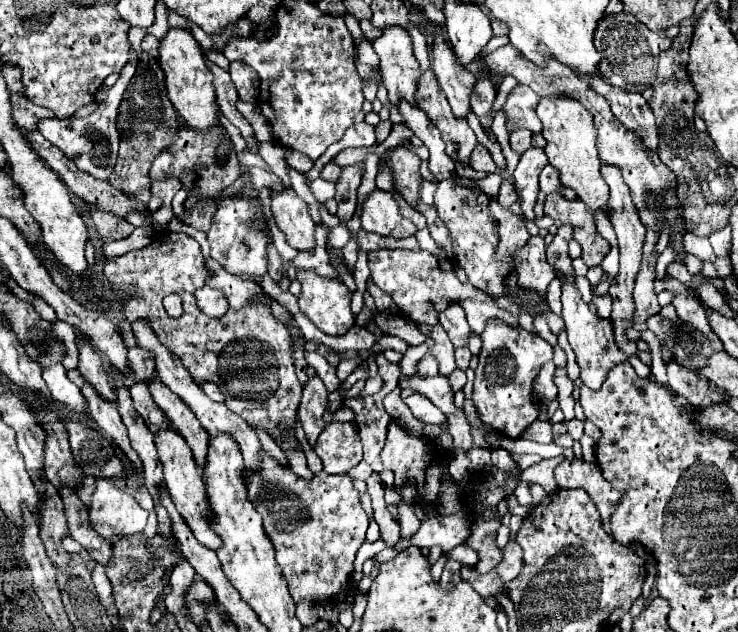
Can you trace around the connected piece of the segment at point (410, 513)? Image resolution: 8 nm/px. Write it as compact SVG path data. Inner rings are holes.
M399 502L399 504L395 504L395 508L397 508L397 514L399 514L397 524L401 528L401 538L413 538L415 532L419 530L419 526L421 526L421 518L415 514L413 504Z

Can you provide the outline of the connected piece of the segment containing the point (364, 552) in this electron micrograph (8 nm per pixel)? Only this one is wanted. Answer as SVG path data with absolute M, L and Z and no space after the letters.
M380 538L379 540L375 541L374 543L364 542L362 546L357 551L358 554L356 555L354 561L354 571L361 573L363 564L366 560L372 558L377 553L382 551L386 547L385 542Z

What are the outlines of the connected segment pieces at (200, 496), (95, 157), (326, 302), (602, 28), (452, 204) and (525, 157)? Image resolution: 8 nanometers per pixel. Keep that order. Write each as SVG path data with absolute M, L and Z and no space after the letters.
M171 426L163 428L155 434L155 446L159 452L159 460L163 464L165 486L167 486L167 492L169 492L177 512L183 516L183 520L191 528L193 536L201 544L205 544L211 550L217 550L219 538L215 536L215 532L211 532L211 528L207 528L207 494L203 488L203 476L201 476L199 464L195 462L191 448L187 446L187 442L183 442L183 436L179 436L179 432L175 432Z
M129 48L129 62L121 70L121 78L115 82L115 86L109 90L107 100L99 104L99 108L93 112L91 118L85 120L75 120L75 118L43 118L37 122L37 130L57 148L63 150L67 158L71 158L79 170L91 174L93 178L107 180L113 172L113 164L117 160L117 150L119 150L119 132L117 132L117 108L121 104L123 92L135 74L137 66L137 52L135 48Z
M297 270L297 280L301 282L301 294L299 294L299 308L303 314L311 318L311 322L323 330L325 334L339 336L345 334L353 326L353 312L351 312L352 292L341 280L323 278L315 272Z
M605 14L595 28L595 48L601 54L599 74L605 82L613 86L621 86L629 92L643 92L645 86L651 86L659 54L671 46L671 38L665 34L667 30L649 30L643 22L639 22L633 14Z
M443 180L437 184L435 210L449 230L457 264L467 272L469 282L475 288L479 288L491 296L499 296L505 292L503 274L509 266L505 262L497 260L497 256L495 256L497 244L499 244L499 222L491 216L489 204L491 204L491 196L481 190L455 188L455 184L451 180Z
M529 148L521 154L521 160L515 168L515 188L521 196L521 210L527 218L535 218L533 206L539 194L539 172L547 164L547 156L543 148Z

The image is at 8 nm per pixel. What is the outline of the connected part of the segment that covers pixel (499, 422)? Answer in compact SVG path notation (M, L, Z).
M489 318L481 334L483 348L475 370L473 402L485 424L507 436L521 436L525 428L539 418L539 402L533 396L533 380L541 366L553 358L553 348L537 334L503 324L501 318Z

